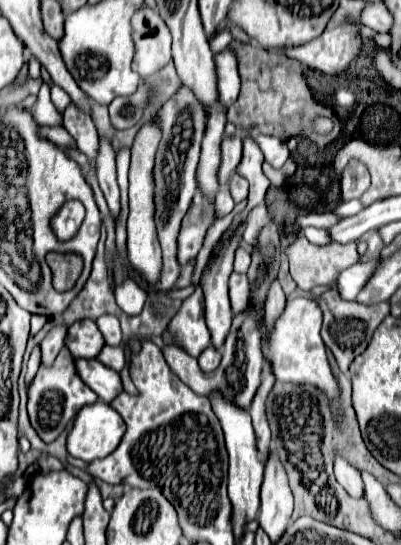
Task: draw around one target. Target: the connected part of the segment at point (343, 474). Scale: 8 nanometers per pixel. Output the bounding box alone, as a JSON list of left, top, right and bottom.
[335,458,363,498]

